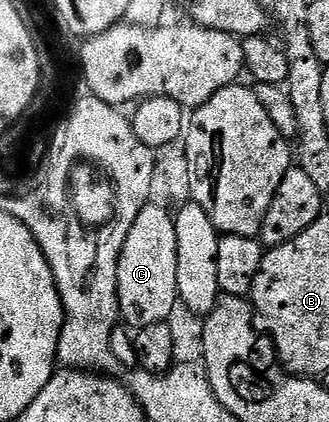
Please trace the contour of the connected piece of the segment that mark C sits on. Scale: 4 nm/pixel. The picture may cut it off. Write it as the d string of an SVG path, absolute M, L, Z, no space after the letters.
M150 203L135 215L135 223L131 223L131 231L127 231L127 239L119 255L117 268L117 304L119 317L133 328L140 331L160 321L167 321L171 309L175 307L177 296L177 280L175 279L175 263L177 262L177 244L175 243L174 214L165 210L161 203Z

